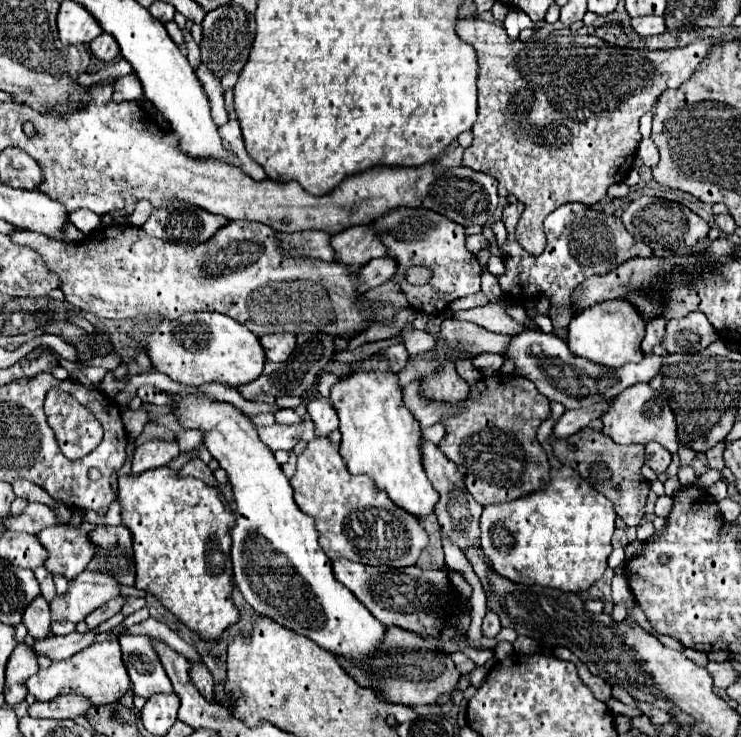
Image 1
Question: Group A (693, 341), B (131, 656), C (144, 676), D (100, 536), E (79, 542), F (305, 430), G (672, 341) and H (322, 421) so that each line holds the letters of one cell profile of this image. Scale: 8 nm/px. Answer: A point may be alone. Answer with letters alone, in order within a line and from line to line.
A G
B C
D
E
F
H

